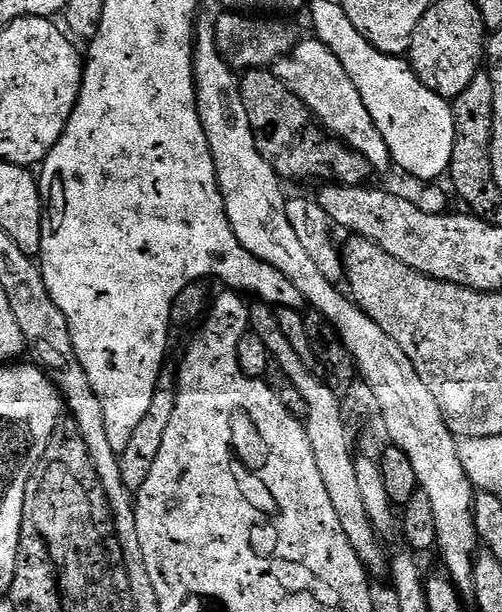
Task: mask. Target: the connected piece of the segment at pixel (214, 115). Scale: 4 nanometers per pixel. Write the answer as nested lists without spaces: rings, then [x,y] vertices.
[[[206,16],[199,17],[194,32],[194,83],[196,84],[196,96],[198,97],[198,115],[204,124],[204,132],[208,136],[208,148],[212,148],[212,160],[216,164],[216,176],[220,184],[220,192],[224,196],[224,208],[228,212],[228,220],[232,224],[232,232],[236,232],[236,240],[252,252],[260,260],[272,264],[272,268],[280,268],[292,284],[300,291],[300,296],[304,296],[307,307],[315,314],[323,314],[332,325],[334,331],[338,333],[338,339],[346,345],[348,352],[354,358],[354,363],[358,365],[358,373],[361,381],[372,390],[375,396],[375,402],[378,405],[379,412],[383,416],[384,424],[388,428],[388,436],[391,437],[393,445],[401,448],[404,456],[412,460],[412,468],[416,471],[416,480],[420,489],[426,493],[428,500],[432,503],[432,512],[436,515],[436,543],[437,553],[442,553],[442,562],[446,565],[445,573],[454,584],[454,589],[463,595],[470,596],[474,593],[474,560],[480,550],[478,533],[474,527],[474,496],[475,488],[468,480],[464,472],[464,464],[460,464],[458,455],[459,439],[448,428],[446,415],[442,413],[440,404],[436,404],[436,396],[428,392],[428,384],[420,380],[412,360],[404,356],[404,348],[380,328],[369,316],[362,311],[345,293],[338,291],[339,287],[333,282],[329,282],[326,277],[320,273],[320,268],[312,264],[312,256],[304,252],[304,244],[296,237],[296,232],[292,232],[292,224],[288,224],[288,212],[286,211],[287,195],[282,195],[283,179],[279,178],[260,156],[256,148],[256,136],[252,132],[252,124],[248,120],[248,112],[244,108],[242,99],[242,88],[240,85],[239,75],[232,69],[226,61],[220,56],[218,44],[216,42],[216,32],[214,31],[215,19]]]

